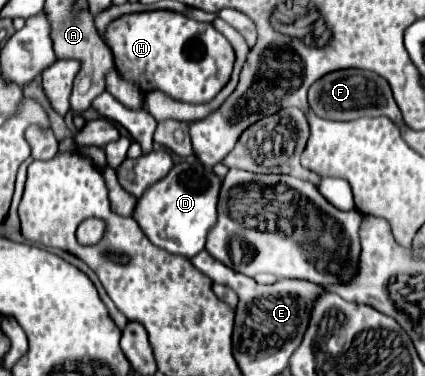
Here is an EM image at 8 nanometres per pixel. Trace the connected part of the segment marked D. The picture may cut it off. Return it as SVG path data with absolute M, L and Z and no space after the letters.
M179 162L167 176L157 180L143 192L133 210L133 220L139 224L151 244L185 258L197 256L205 248L205 236L215 224L215 204L221 188L221 178L201 164Z

